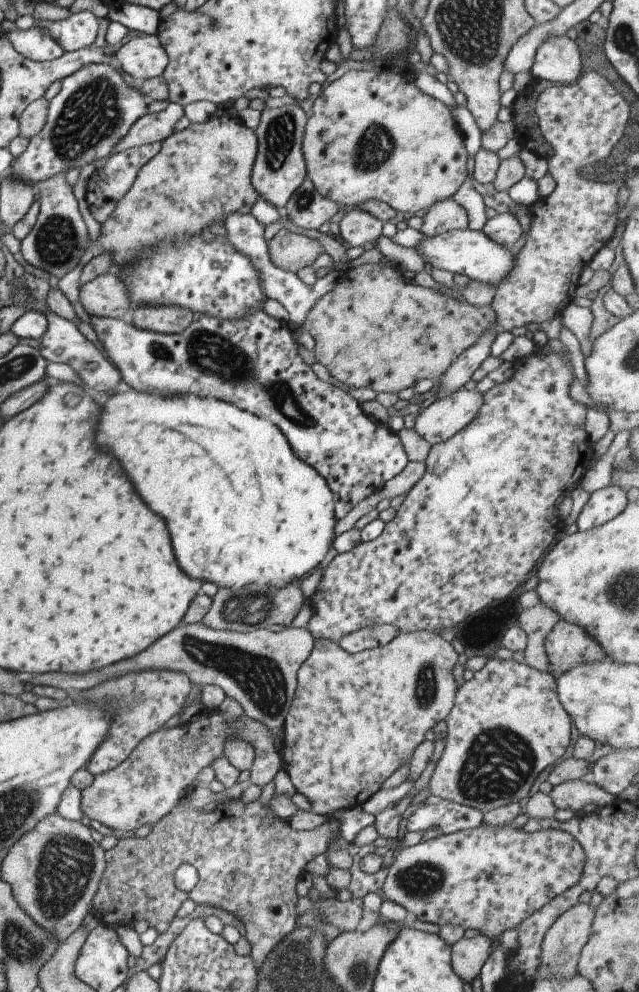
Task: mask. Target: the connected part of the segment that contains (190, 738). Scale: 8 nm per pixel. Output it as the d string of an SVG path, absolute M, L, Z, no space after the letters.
M207 708L191 719L146 737L133 753L112 770L97 774L90 786L81 790L81 811L90 818L113 828L115 834L129 835L140 827L154 826L163 816L170 814L183 802L185 795L197 783L196 776L216 759L224 757L224 744L234 734L252 744L255 756L254 780L260 788L273 782L282 768L272 732L250 716L228 722L219 708Z

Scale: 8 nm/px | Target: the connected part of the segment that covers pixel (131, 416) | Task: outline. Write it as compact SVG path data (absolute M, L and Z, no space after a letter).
M132 388L122 390L120 394L114 394L108 398L106 404L102 404L102 418L98 424L98 444L102 448L110 448L112 454L126 466L126 472L138 490L140 498L162 518L166 518L170 536L172 536L172 548L174 556L178 560L178 566L190 576L198 578L204 582L212 582L218 588L234 588L238 591L266 591L270 586L284 588L287 583L295 582L298 578L308 577L310 572L326 558L328 550L332 548L335 541L334 526L334 494L329 490L325 479L310 464L302 462L300 458L294 458L292 448L288 446L286 436L279 431L268 419L256 418L250 412L244 412L232 404L218 402L218 400L202 400L202 398L192 398L190 396L174 396L174 398L158 398L150 394L136 392Z

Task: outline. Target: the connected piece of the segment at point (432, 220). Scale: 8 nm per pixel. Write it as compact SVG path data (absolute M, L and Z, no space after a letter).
M453 198L440 200L428 208L423 217L421 234L436 236L452 230L468 229L469 214Z

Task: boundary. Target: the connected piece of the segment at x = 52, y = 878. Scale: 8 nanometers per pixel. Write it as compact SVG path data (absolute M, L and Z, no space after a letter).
M57 812L41 818L37 825L24 833L10 848L1 863L1 878L10 883L13 897L18 906L30 915L38 926L44 928L58 941L66 940L80 925L88 914L88 906L93 902L102 873L106 868L105 850L90 835L87 822L68 820Z

